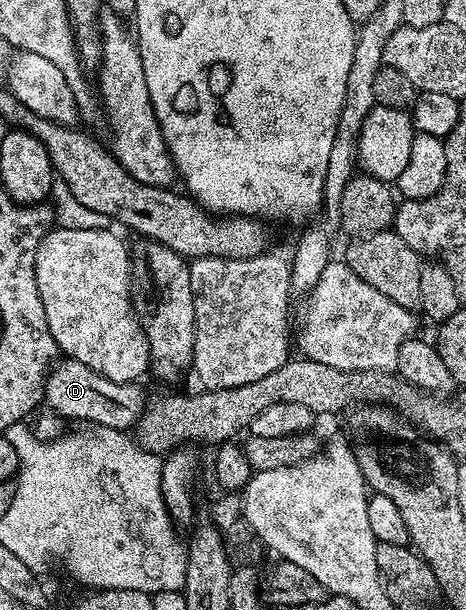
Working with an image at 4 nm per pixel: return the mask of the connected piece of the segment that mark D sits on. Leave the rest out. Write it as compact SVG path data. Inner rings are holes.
M65 357L48 371L48 379L44 385L44 402L47 409L55 412L61 419L73 418L74 421L80 422L76 424L92 422L93 427L105 426L128 432L144 414L146 397L144 398L142 387L140 384L106 380L106 376L86 368L86 364L78 364L78 360Z

